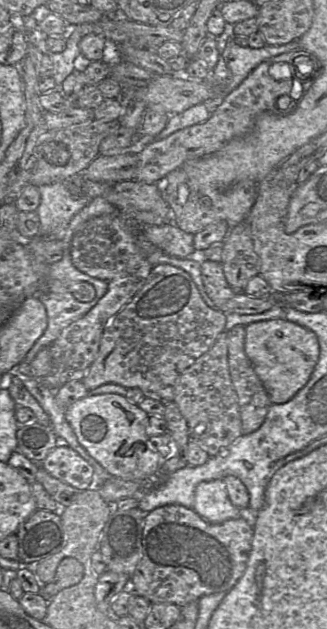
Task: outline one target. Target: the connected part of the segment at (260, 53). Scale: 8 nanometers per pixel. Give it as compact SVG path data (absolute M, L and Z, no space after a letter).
M226 23L224 32L216 37L217 48L219 51L219 60L213 68L209 80L207 80L214 89L212 98L205 101L205 106L211 114L220 104L221 100L234 90L260 63L275 57L279 54L289 51L298 50L300 48L299 39L291 41L283 45L265 45L262 48L241 47L235 42L236 34L234 32L234 24Z

